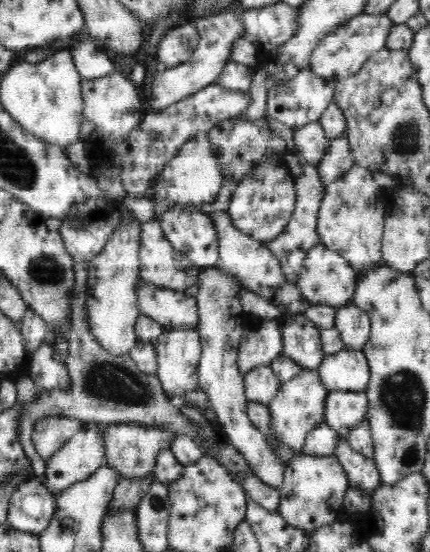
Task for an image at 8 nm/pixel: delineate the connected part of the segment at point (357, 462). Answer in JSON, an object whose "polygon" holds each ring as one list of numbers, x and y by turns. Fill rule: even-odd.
{"polygon":[[347,439,340,441,340,447,334,457,344,466,351,491,371,497,374,491,383,484,378,466,354,452]]}

